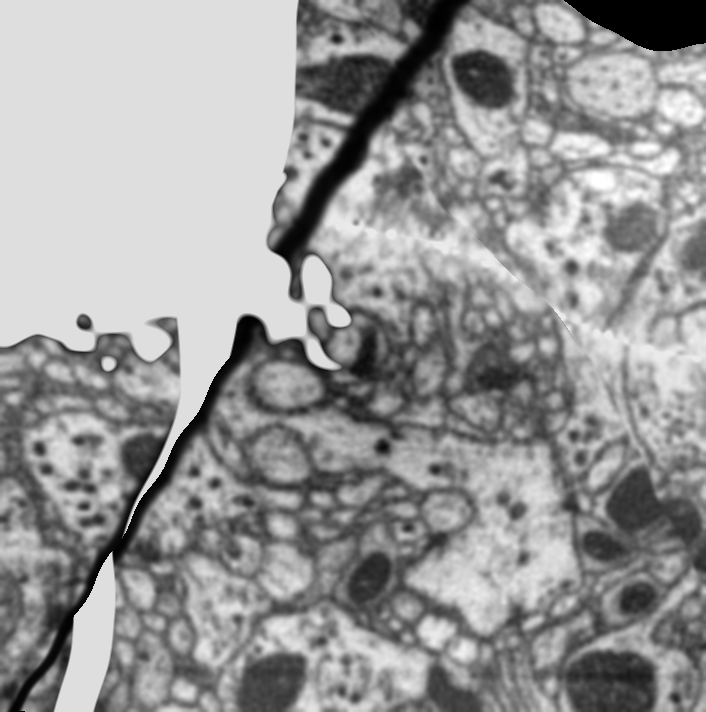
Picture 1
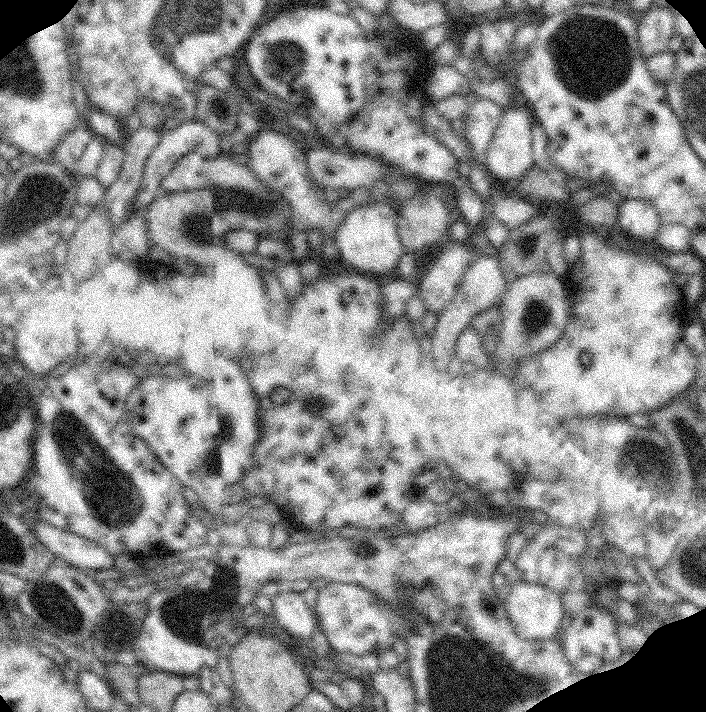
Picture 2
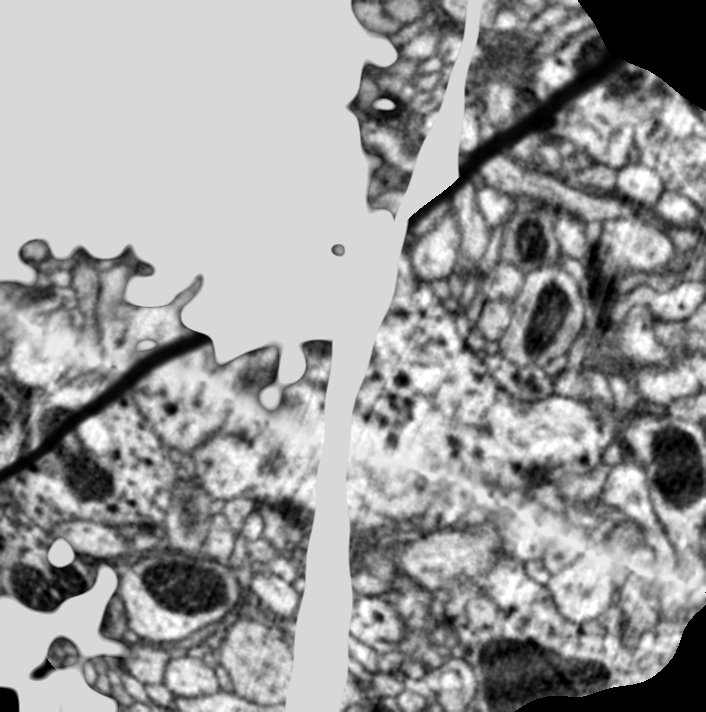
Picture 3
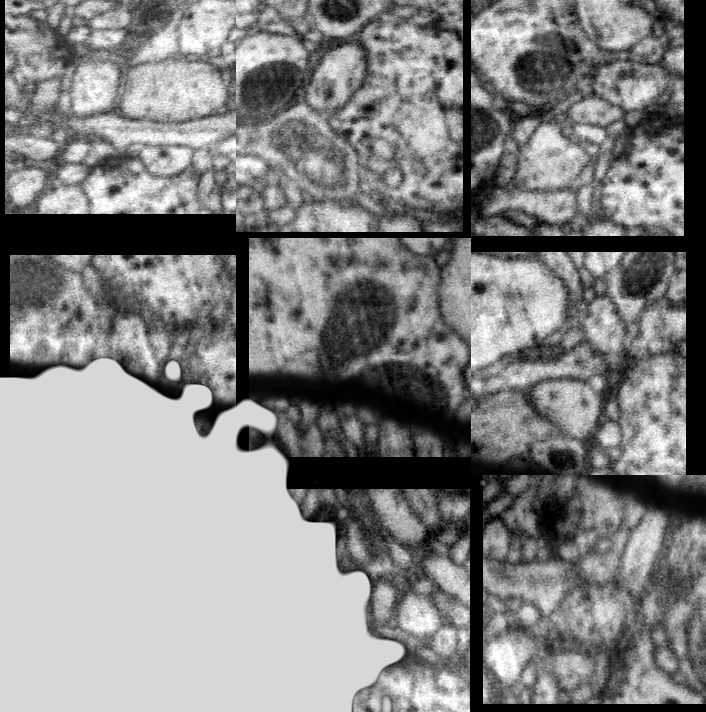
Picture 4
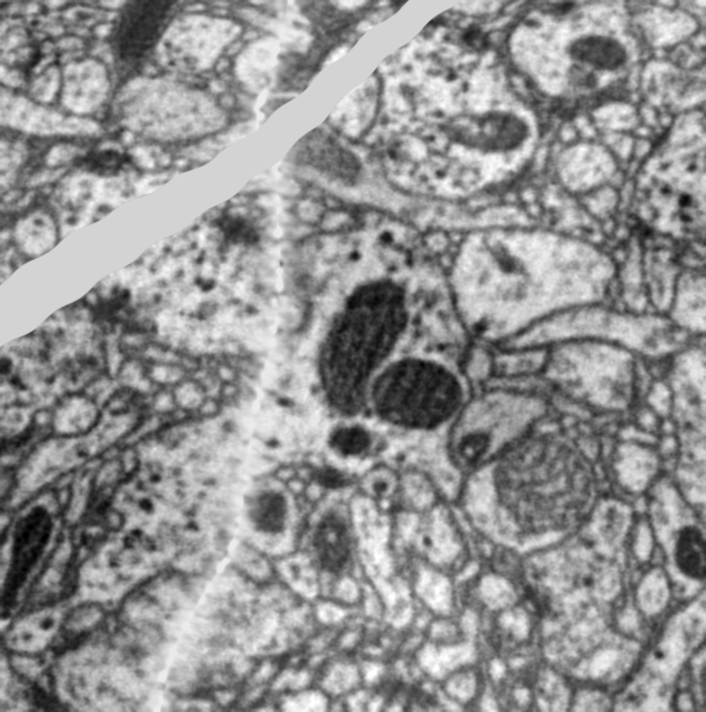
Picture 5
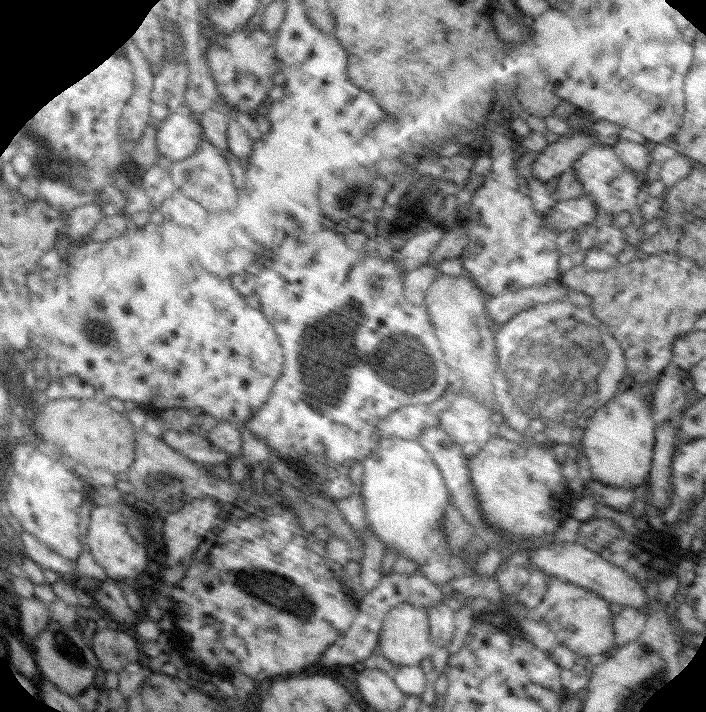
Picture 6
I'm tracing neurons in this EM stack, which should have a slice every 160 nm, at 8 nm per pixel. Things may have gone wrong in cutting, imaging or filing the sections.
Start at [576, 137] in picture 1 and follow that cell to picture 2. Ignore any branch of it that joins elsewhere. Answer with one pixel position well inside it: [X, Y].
[291, 611]

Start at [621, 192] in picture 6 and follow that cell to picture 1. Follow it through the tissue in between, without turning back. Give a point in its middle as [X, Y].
[287, 570]

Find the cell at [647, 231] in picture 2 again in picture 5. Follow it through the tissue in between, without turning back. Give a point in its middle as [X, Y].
[304, 708]

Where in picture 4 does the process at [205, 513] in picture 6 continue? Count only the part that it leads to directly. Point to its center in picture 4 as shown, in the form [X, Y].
[341, 71]

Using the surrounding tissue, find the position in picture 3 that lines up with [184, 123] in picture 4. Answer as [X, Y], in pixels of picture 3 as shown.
[279, 619]

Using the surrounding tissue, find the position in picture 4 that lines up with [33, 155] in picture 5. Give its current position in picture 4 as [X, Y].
[50, 160]

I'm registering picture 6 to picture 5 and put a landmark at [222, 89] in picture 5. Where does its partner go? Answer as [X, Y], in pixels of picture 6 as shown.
[84, 488]

